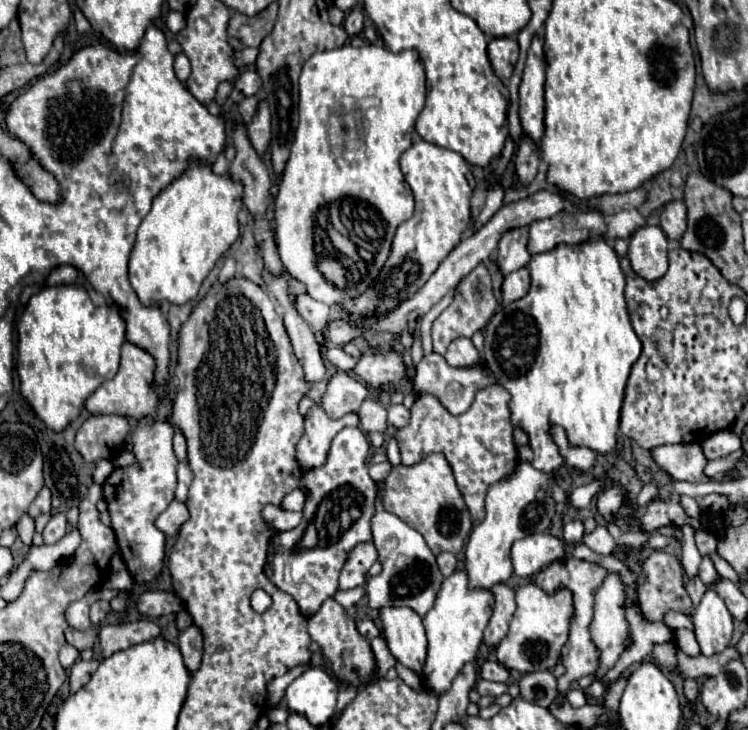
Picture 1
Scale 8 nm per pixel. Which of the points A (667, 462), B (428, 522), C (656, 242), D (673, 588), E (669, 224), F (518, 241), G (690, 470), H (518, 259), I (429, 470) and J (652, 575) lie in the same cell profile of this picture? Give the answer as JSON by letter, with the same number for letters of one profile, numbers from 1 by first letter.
{"A":1,"B":2,"C":3,"D":4,"E":5,"F":6,"G":1,"H":6,"I":2,"J":4}

